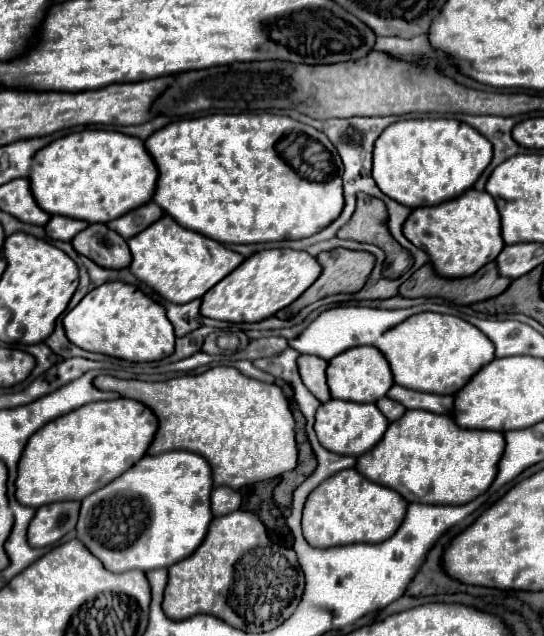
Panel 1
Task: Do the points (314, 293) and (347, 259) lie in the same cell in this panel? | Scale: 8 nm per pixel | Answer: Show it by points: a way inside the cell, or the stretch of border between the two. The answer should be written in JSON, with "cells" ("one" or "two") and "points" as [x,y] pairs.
{"cells":"one","points":[[314,290]]}

